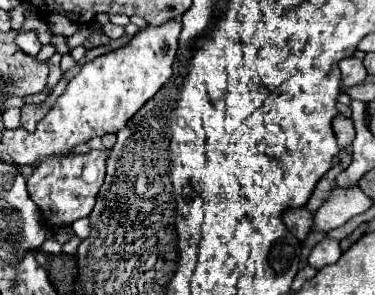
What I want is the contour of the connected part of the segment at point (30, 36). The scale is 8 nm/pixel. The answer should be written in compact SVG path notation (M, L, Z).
M23 31L17 35L17 45L27 53L27 55L37 55L41 51L41 43L37 37L37 31Z

